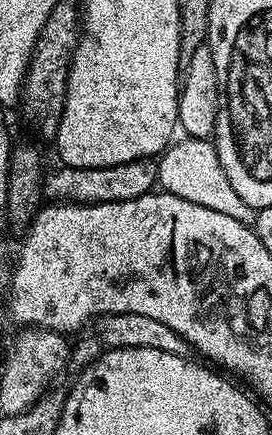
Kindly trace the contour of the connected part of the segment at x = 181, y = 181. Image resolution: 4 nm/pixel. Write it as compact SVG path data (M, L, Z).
M192 138L179 140L170 143L169 147L160 153L157 165L158 185L173 196L183 198L187 202L195 202L199 206L207 206L207 210L219 210L219 214L227 214L236 220L252 221L255 216L254 209L249 208L247 202L243 202L243 198L239 198L239 194L235 194L235 186L231 186L231 182L227 182L227 174L219 162L216 147L209 140L194 140Z

